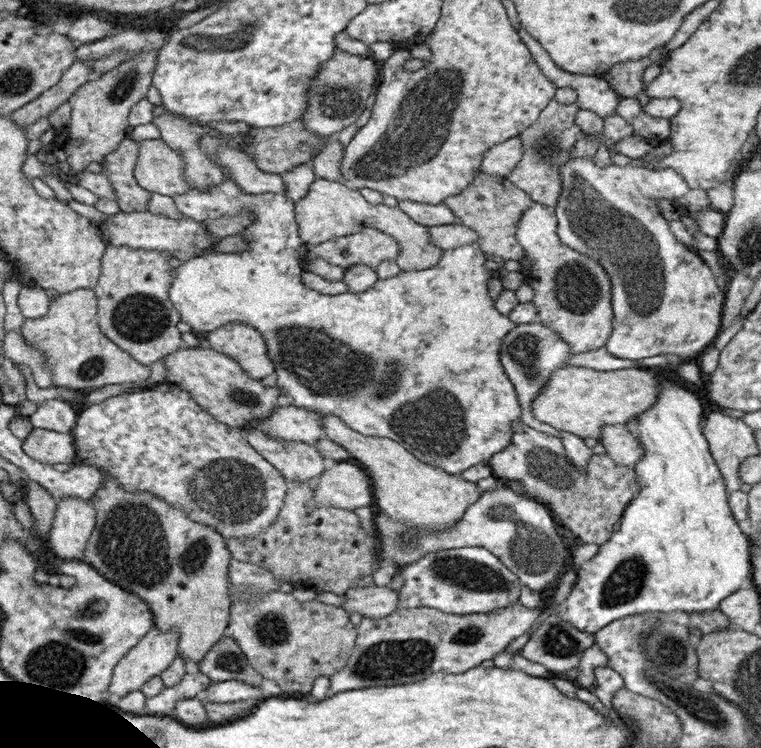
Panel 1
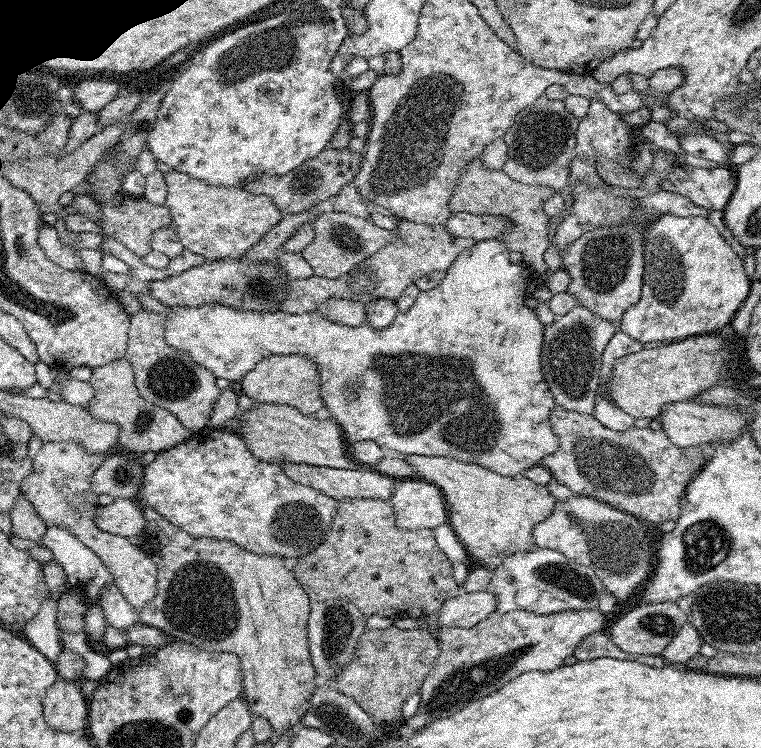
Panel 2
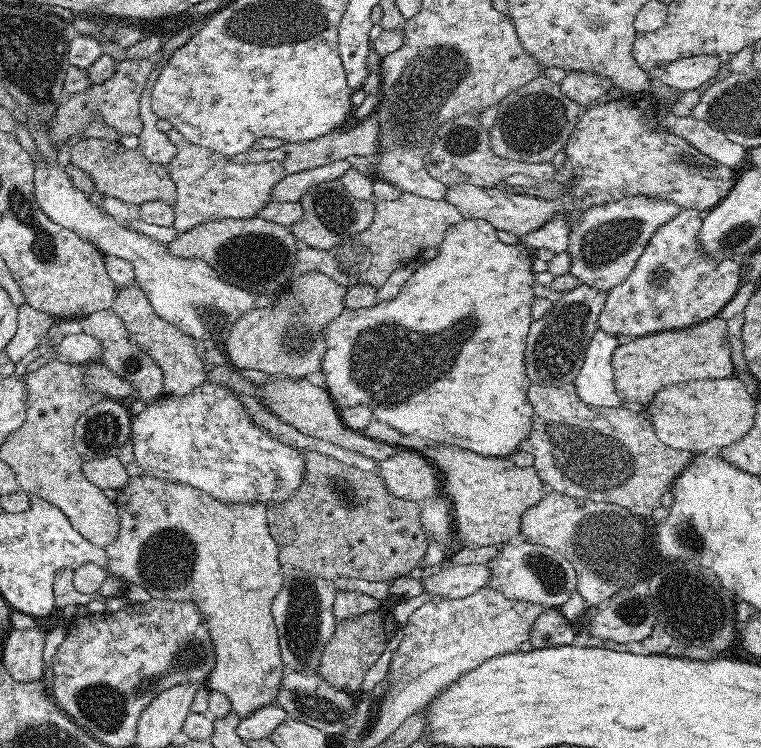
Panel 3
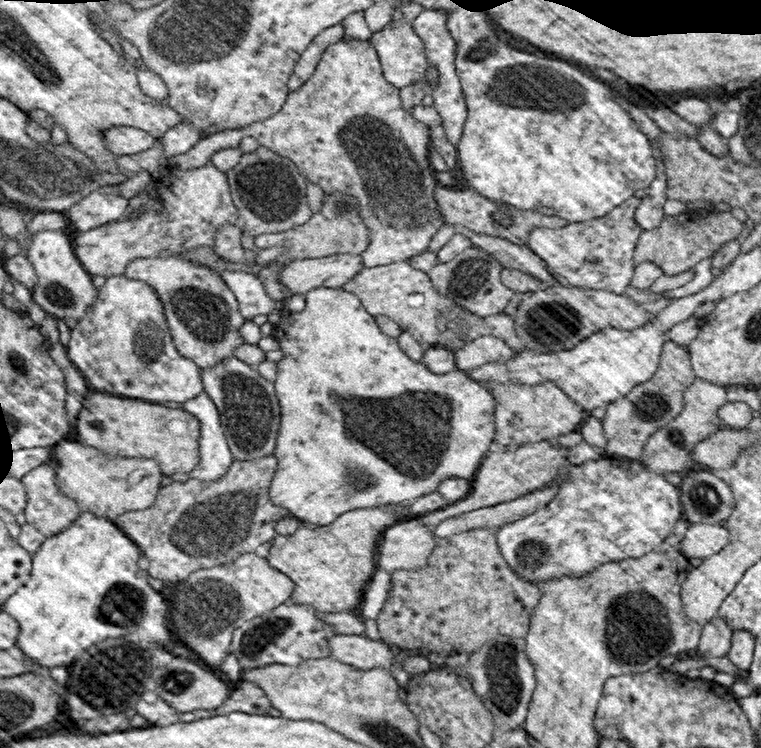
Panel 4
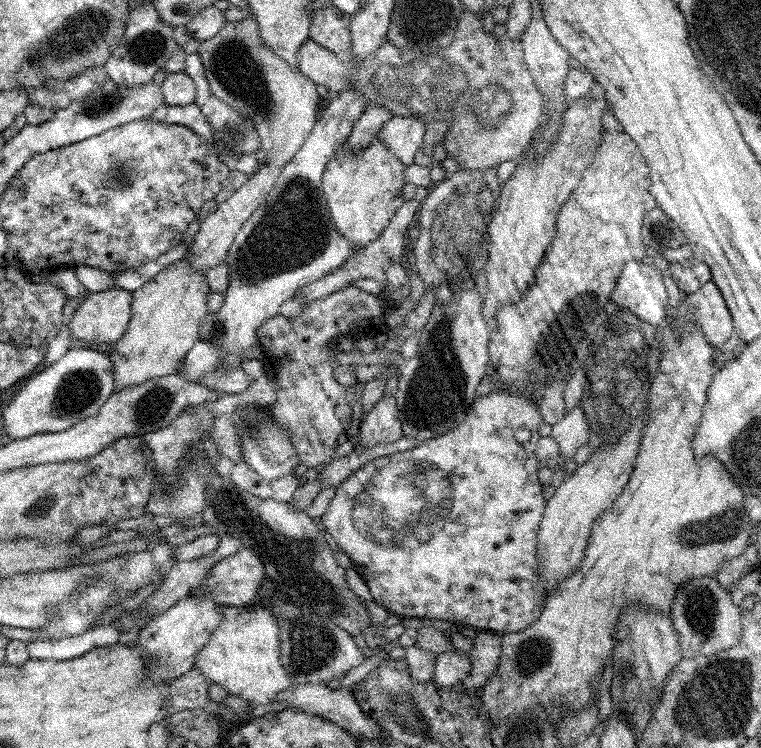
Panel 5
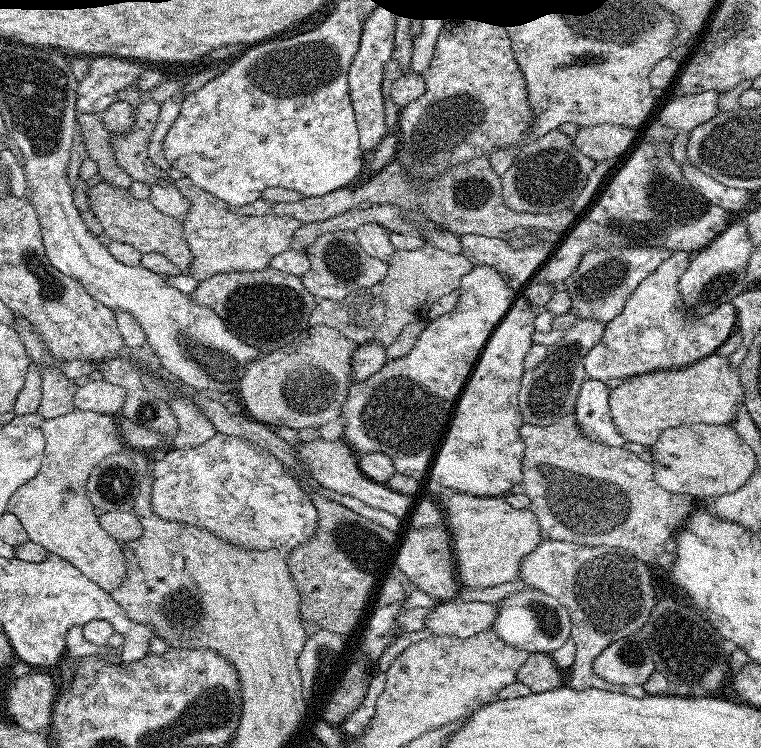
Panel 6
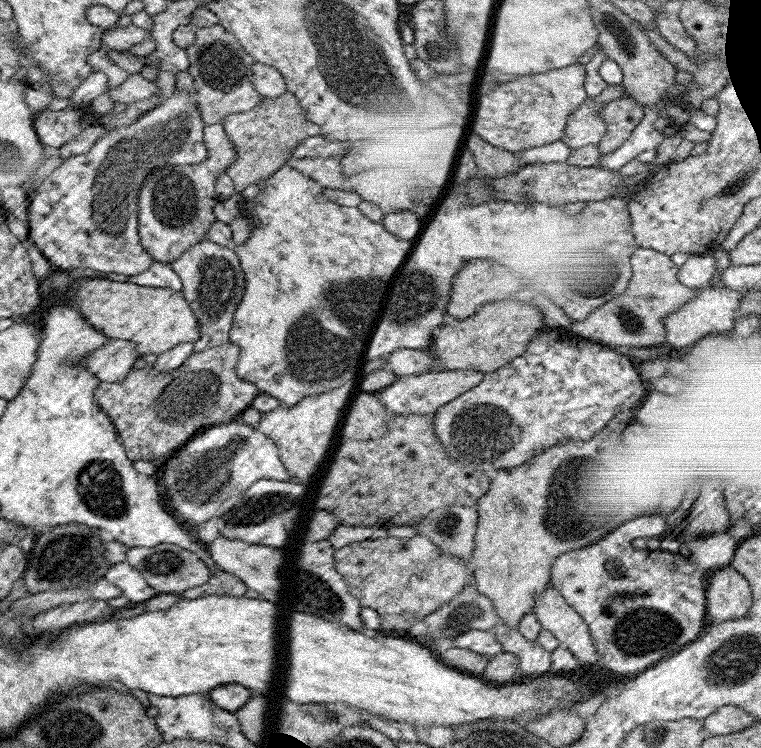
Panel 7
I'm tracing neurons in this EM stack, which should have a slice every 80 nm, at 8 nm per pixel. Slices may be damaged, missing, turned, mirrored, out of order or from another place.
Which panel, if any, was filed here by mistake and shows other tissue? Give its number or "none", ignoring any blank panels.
5

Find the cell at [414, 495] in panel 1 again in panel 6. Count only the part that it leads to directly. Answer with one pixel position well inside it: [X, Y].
[489, 537]

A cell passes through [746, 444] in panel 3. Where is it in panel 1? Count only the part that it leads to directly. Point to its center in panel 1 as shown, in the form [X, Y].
[730, 441]

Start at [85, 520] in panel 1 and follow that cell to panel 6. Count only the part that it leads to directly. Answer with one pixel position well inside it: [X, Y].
[53, 509]

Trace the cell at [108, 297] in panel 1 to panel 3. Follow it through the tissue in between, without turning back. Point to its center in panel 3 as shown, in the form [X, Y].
[182, 369]

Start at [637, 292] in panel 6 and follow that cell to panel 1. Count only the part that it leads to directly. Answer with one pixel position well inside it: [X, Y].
[664, 301]

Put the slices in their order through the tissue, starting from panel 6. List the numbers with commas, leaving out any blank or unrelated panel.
6, 3, 4, 2, 7, 1

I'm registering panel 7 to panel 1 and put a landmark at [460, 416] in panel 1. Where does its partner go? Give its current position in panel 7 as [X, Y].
[286, 346]

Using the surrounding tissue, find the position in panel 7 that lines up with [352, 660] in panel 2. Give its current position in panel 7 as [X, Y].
[432, 566]

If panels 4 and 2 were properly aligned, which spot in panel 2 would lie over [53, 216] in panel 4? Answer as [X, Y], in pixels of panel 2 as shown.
[754, 150]

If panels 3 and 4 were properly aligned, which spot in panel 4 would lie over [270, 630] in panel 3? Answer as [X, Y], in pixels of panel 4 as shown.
[535, 697]

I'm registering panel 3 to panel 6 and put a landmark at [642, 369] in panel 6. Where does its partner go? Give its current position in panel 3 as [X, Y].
[649, 326]

